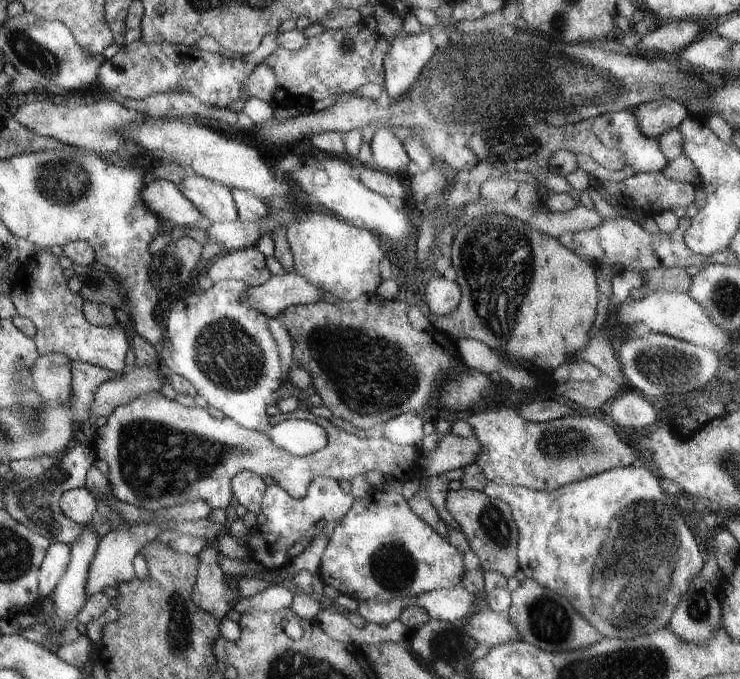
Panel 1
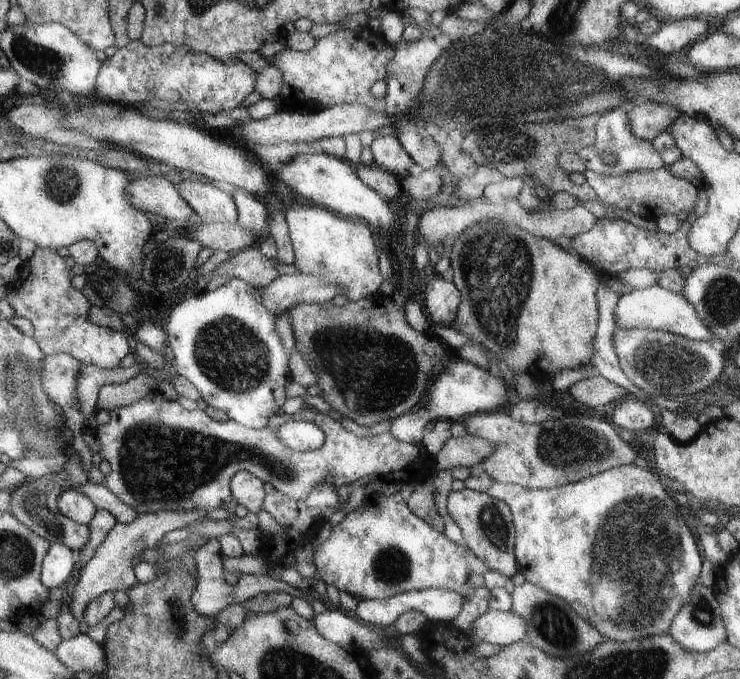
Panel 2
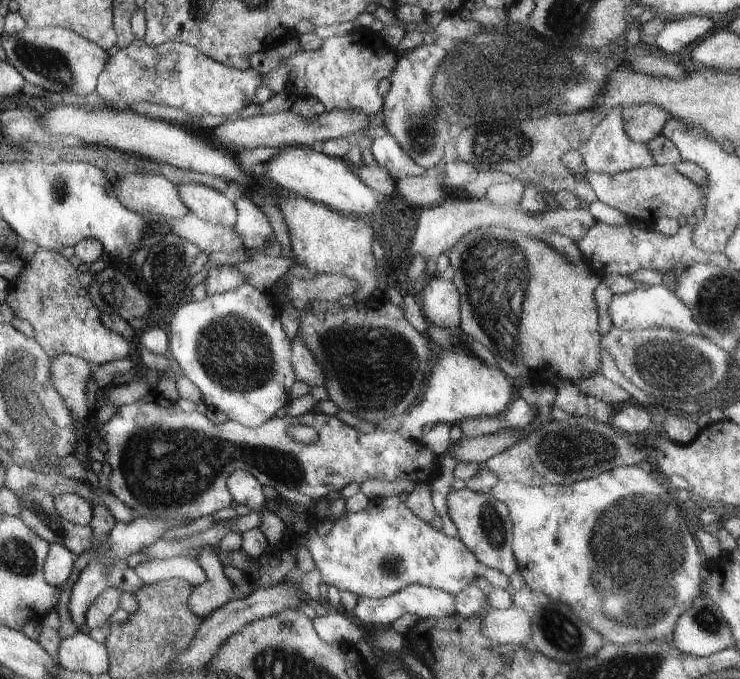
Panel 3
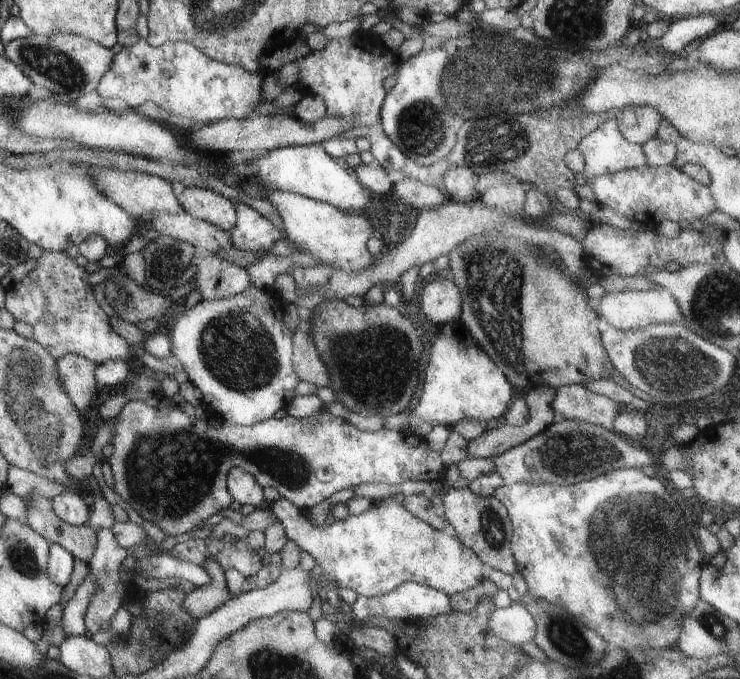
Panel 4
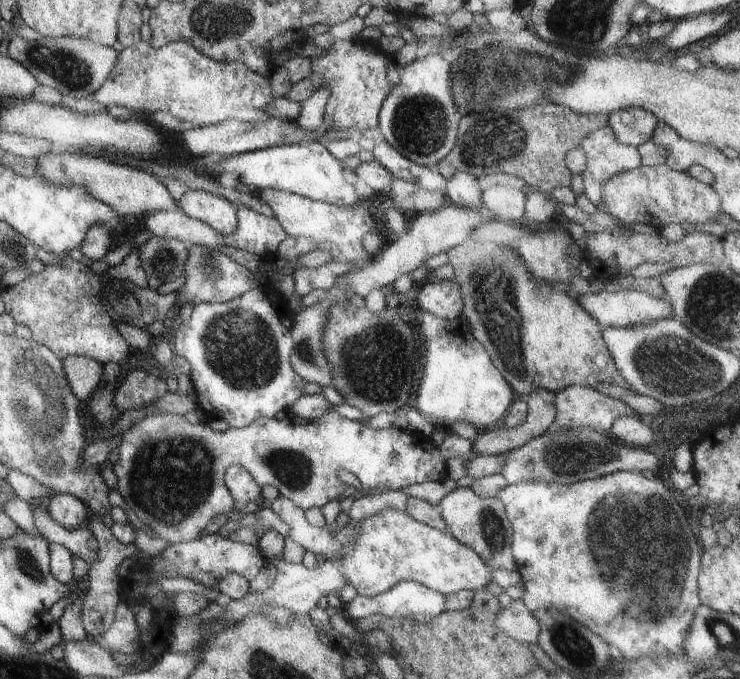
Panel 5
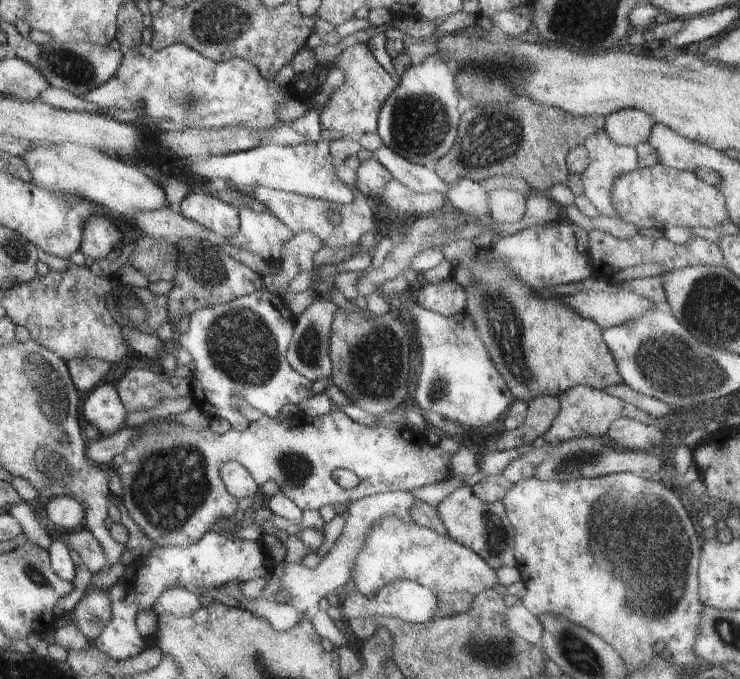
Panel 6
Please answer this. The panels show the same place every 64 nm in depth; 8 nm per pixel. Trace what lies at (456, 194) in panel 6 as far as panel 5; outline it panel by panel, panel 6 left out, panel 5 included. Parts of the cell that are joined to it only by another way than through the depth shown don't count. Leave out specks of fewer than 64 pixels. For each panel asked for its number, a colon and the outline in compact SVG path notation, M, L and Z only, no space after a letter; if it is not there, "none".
5: M455 172L451 178L445 180L443 194L457 206L463 208L481 208L481 190L477 186L477 178L467 172Z

